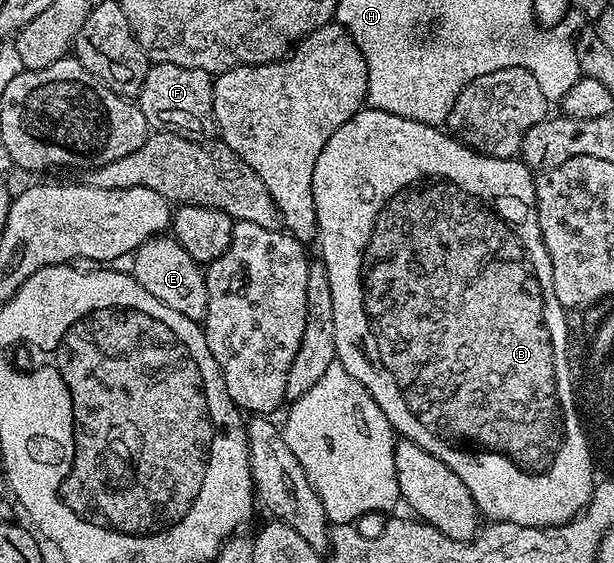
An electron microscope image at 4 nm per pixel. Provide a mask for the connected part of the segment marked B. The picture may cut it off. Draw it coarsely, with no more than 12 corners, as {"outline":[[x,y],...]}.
{"outline":[[365,106],[339,364],[489,521],[589,507],[523,160]]}

